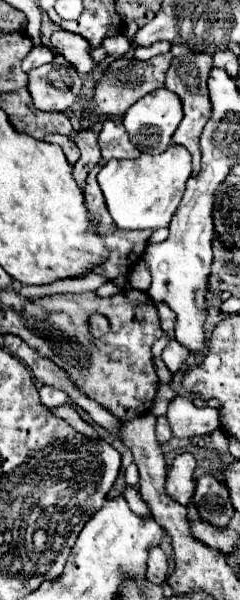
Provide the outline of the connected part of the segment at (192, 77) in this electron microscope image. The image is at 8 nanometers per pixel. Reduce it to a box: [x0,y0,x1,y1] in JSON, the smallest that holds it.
[166,54,212,176]

